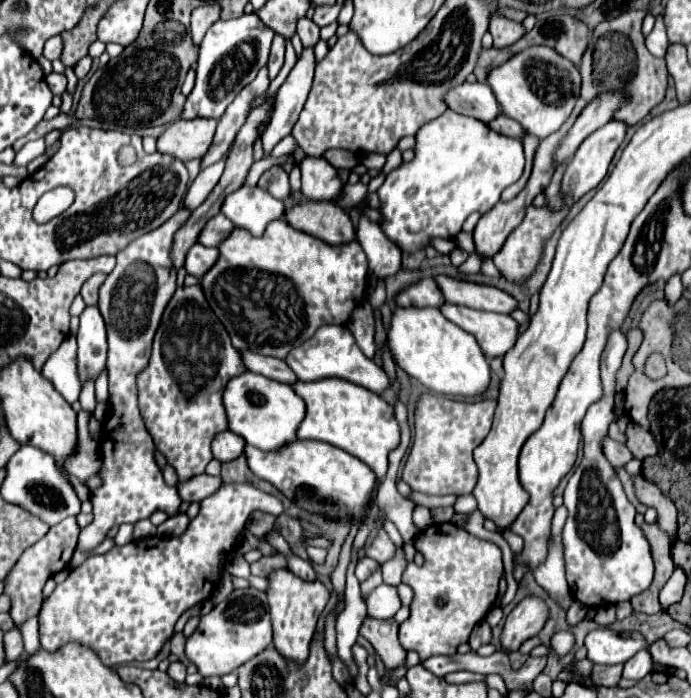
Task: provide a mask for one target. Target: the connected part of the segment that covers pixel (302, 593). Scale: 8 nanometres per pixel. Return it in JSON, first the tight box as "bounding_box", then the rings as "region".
{"bounding_box":[266,569,330,663],"region":[[[274,569],[268,573],[266,595],[268,595],[272,627],[274,627],[274,647],[286,659],[304,663],[308,657],[308,647],[310,647],[312,635],[316,631],[318,617],[330,599],[330,589],[318,579],[304,581],[298,575],[294,575],[290,569]]]}

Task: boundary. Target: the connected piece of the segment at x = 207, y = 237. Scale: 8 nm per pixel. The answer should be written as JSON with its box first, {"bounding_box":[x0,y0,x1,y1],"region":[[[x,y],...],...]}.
{"bounding_box":[198,215,232,247],"region":[[[216,215],[214,219],[210,219],[204,227],[204,231],[200,233],[198,241],[204,243],[206,247],[218,247],[220,241],[224,237],[228,237],[228,233],[232,233],[232,221],[228,221],[224,215]]]}

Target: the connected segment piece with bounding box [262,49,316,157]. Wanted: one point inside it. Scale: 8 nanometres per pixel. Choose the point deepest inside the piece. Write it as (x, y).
(291, 96)

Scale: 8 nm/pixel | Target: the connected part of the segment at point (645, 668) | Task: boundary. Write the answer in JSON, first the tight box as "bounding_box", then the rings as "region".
{"bounding_box":[622,649,654,681],"region":[[[644,649],[644,651],[636,653],[636,657],[632,657],[630,661],[626,661],[626,663],[624,663],[624,673],[622,673],[622,677],[640,681],[644,675],[648,675],[648,673],[652,671],[652,667],[654,667],[652,655]]]}

